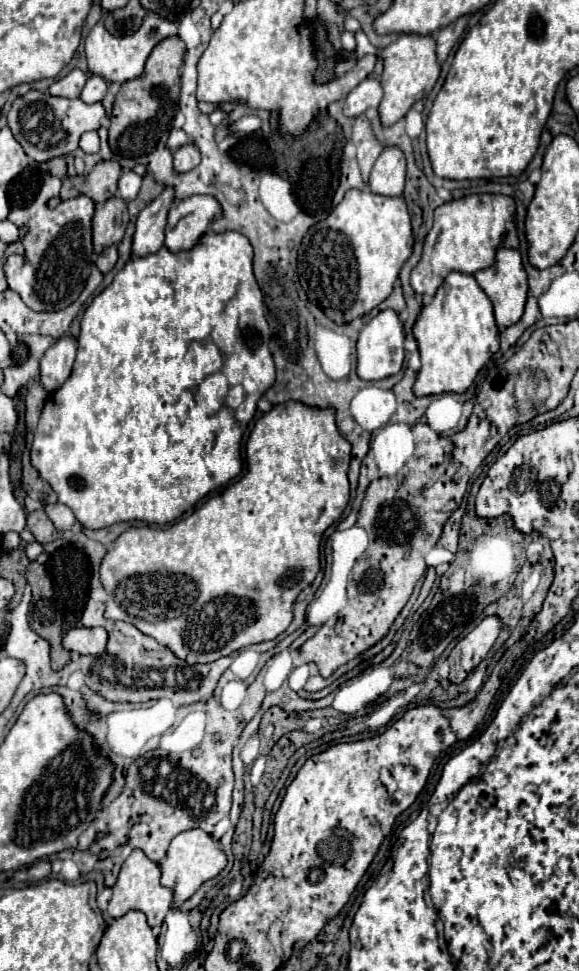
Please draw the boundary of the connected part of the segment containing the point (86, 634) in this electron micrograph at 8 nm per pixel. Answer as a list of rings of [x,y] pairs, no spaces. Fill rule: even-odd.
[[[72,628],[64,636],[64,648],[78,654],[100,656],[106,648],[108,632],[104,628]]]

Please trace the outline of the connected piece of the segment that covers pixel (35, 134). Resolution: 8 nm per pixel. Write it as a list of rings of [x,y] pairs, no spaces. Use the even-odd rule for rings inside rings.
[[[30,90],[28,94],[16,98],[6,120],[14,134],[14,138],[24,148],[26,156],[34,162],[46,162],[56,156],[66,156],[78,148],[80,136],[90,130],[98,130],[102,120],[106,118],[106,110],[100,102],[86,104],[80,98],[56,98],[46,92]]]

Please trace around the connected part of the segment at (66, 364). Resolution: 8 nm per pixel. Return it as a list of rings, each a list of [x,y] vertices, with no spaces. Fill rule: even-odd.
[[[62,336],[54,346],[50,346],[40,360],[40,382],[48,392],[58,390],[72,372],[76,358],[76,340],[72,336]]]

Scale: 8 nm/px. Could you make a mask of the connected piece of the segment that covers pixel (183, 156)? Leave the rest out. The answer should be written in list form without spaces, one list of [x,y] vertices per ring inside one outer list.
[[[188,142],[174,152],[174,170],[176,172],[188,172],[198,164],[200,164],[200,152],[198,152],[196,144]]]

